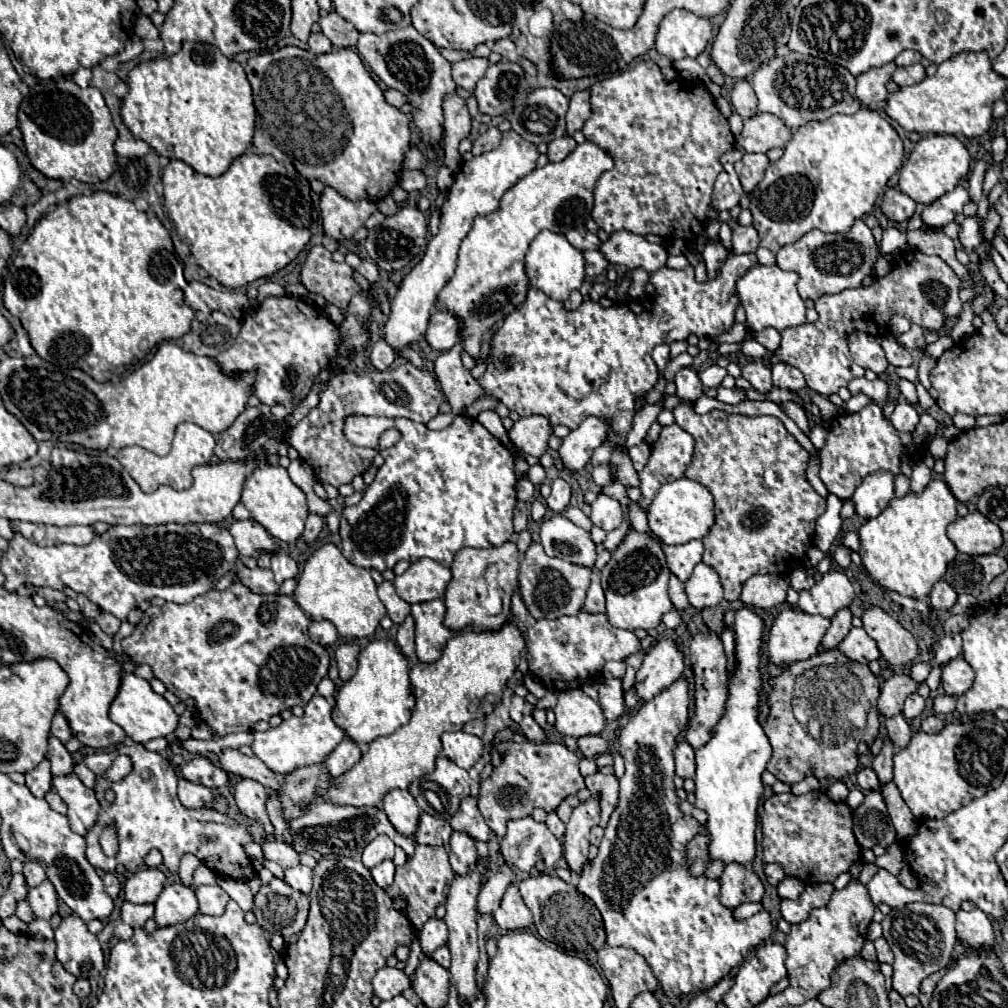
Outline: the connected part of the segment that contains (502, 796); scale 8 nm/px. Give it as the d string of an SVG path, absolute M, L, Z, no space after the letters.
M502 728L494 736L494 750L502 754L502 762L494 768L490 778L480 782L478 808L490 830L500 838L506 832L508 820L526 818L534 808L552 812L566 796L576 794L580 788L584 788L584 778L578 766L580 759L564 744L516 744L512 740L512 730Z

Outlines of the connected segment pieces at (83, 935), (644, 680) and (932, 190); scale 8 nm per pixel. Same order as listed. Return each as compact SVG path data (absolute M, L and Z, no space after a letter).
M68 914L56 928L56 956L62 966L76 978L98 976L104 970L104 954L96 934L92 934L86 922Z
M662 638L646 652L642 668L636 674L636 690L642 702L648 702L662 688L678 680L684 672L684 654L676 640Z
M924 136L920 142L916 142L914 150L908 156L908 162L902 166L898 188L914 202L932 204L946 192L954 190L964 180L964 174L968 174L968 170L970 154L956 136Z

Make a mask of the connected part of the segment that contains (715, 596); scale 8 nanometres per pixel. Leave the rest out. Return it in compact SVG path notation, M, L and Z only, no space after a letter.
M698 564L694 568L694 574L684 582L684 592L688 596L688 602L698 610L716 606L722 600L720 580L716 572L712 572L712 568L706 564Z

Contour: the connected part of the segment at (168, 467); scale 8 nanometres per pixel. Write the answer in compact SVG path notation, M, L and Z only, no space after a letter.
M180 424L176 428L176 438L172 442L170 454L156 456L154 452L148 452L148 450L140 448L140 446L128 446L128 448L118 450L116 458L128 470L128 474L138 482L138 486L144 492L154 492L162 484L172 486L176 490L184 490L184 488L192 486L190 470L194 466L198 466L198 464L208 464L212 454L214 454L214 446L216 446L216 440L214 440L214 436L210 432L202 430L196 424Z

